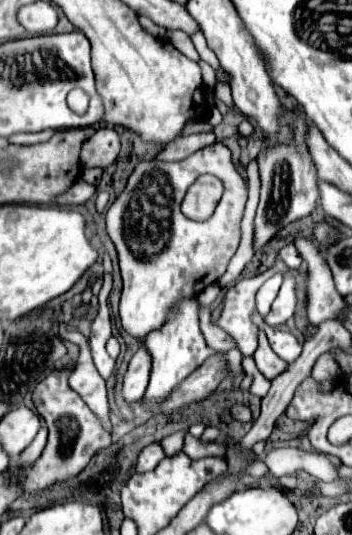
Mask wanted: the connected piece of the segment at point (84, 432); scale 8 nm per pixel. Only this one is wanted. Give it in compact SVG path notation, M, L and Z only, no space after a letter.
M65 367L65 371L53 371L51 377L43 379L33 391L33 403L37 413L45 419L49 427L49 439L43 449L43 455L27 473L23 493L43 491L59 481L67 481L69 477L79 475L99 449L111 445L111 435L103 431L99 419L91 413L87 403L69 387L67 383L69 375L71 375L69 367Z

